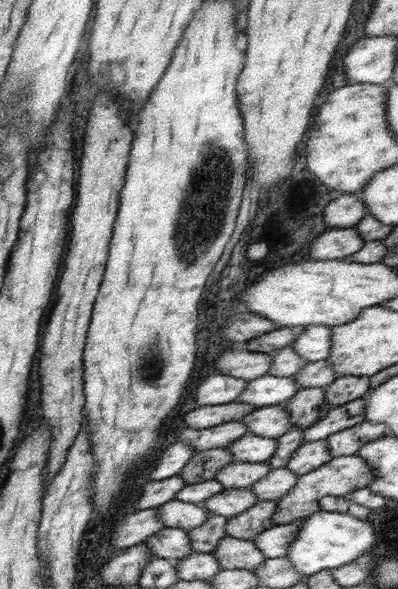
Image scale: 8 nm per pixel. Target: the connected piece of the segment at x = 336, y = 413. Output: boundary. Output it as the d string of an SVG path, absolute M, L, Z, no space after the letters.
M367 396L355 399L355 401L348 401L339 407L333 406L333 409L321 421L317 421L303 430L303 441L326 440L335 433L365 421L365 414L363 414L365 403L367 403Z

